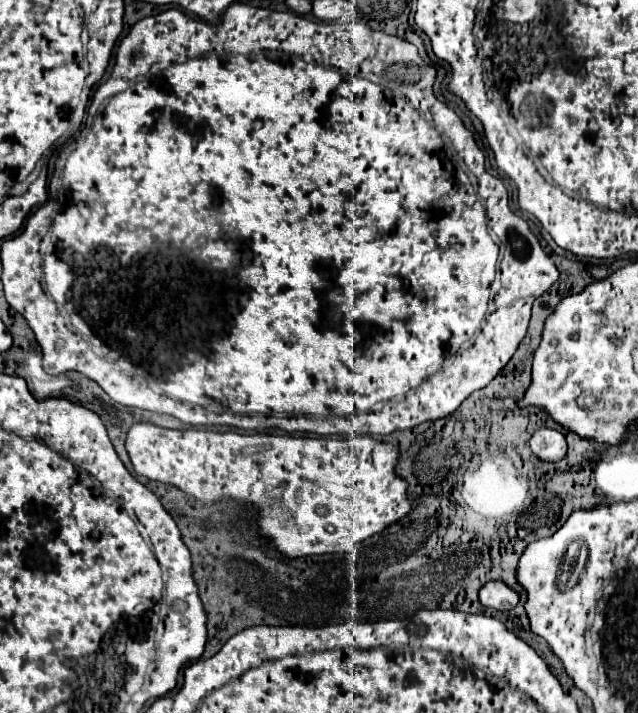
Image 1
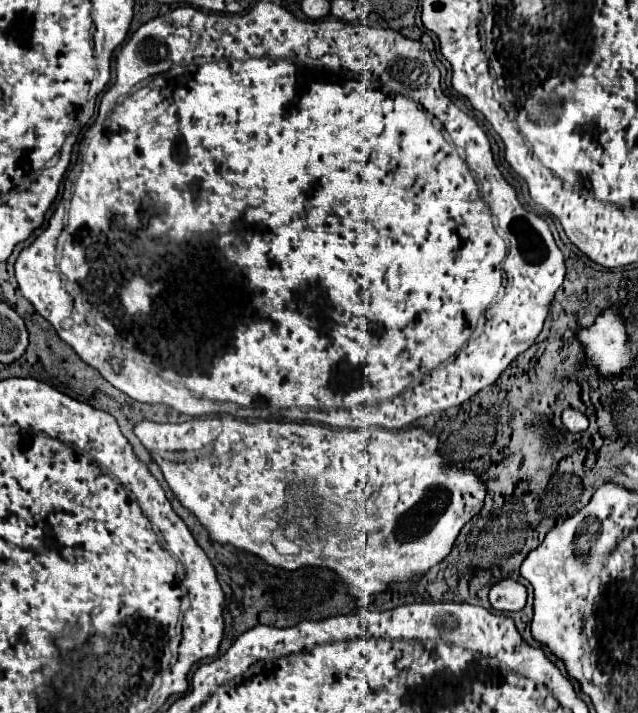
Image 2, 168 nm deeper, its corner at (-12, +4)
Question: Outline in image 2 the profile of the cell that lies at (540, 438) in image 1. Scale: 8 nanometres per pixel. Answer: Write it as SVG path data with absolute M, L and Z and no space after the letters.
M565 410L561 420L563 420L563 426L567 428L567 432L571 432L571 434L579 434L589 426L587 418L577 410Z

